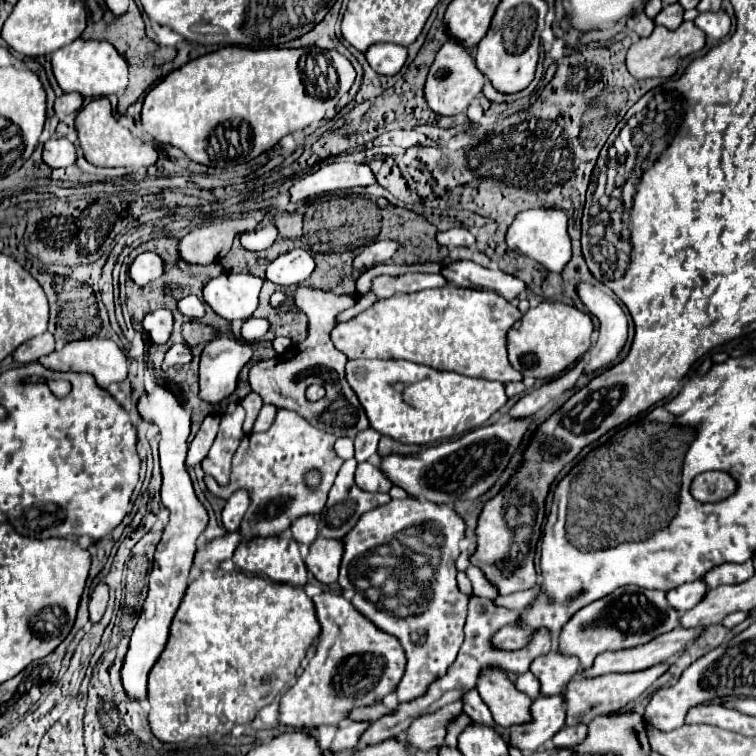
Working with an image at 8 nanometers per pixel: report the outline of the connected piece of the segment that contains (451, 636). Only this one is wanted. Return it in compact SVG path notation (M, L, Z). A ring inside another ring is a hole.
M444 549L442 561L440 561L440 565L436 569L436 575L434 575L434 581L428 587L430 589L428 603L422 605L420 613L398 617L396 613L380 609L372 601L368 601L364 591L354 589L352 605L362 615L366 615L378 629L394 635L400 641L402 649L406 651L406 659L408 659L406 673L404 673L404 677L402 677L402 681L400 681L400 685L396 689L398 703L410 703L410 701L422 697L434 679L446 675L448 667L454 663L454 659L456 659L456 655L458 655L458 651L462 647L464 623L466 623L466 607L468 607L470 597L464 595L458 589L456 567L454 567L456 555L458 555L456 549Z

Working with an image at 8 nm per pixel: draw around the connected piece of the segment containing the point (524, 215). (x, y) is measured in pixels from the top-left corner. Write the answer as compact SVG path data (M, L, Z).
M528 209L514 217L512 225L506 231L506 243L512 251L520 251L522 255L542 263L548 271L562 273L566 263L572 257L566 223L568 223L568 217L560 209Z

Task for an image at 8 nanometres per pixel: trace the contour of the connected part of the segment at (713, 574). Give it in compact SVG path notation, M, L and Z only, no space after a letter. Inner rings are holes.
M746 561L746 563L722 563L722 565L712 567L702 577L702 581L708 587L718 587L718 585L726 585L726 583L744 583L752 575L754 575L752 561Z

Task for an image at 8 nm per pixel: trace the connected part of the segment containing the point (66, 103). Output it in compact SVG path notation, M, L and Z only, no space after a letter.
M64 93L60 97L56 97L54 101L54 111L58 117L66 117L70 113L78 113L82 109L82 95L78 93Z

